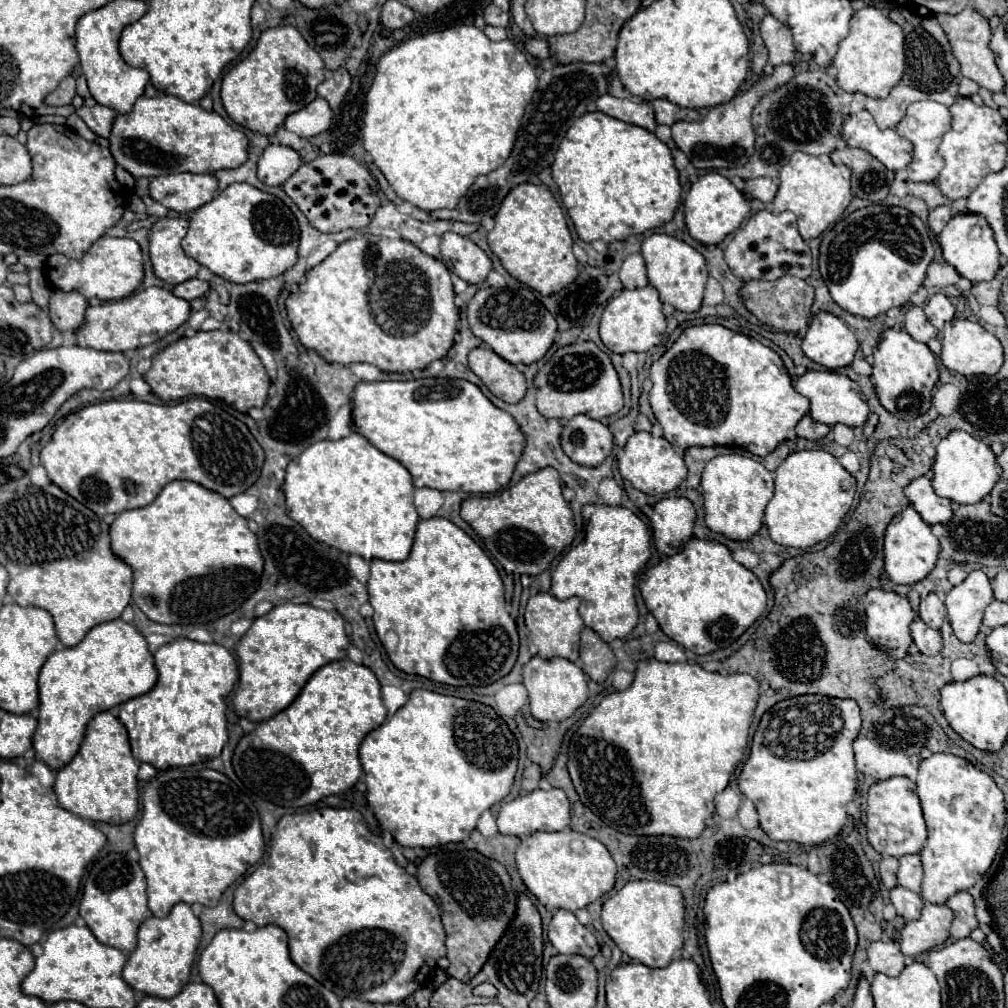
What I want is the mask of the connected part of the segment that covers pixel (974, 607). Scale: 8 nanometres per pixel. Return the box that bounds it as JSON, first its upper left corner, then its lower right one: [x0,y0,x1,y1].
[945,571,993,643]

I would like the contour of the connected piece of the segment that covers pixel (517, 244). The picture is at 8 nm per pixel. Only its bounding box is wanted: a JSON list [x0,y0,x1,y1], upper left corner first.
[489,183,579,295]

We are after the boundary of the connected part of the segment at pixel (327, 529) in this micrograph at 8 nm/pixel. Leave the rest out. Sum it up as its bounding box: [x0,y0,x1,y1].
[283,433,419,561]

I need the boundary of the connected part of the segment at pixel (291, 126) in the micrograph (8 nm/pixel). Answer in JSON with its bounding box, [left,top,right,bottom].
[283,97,333,137]

